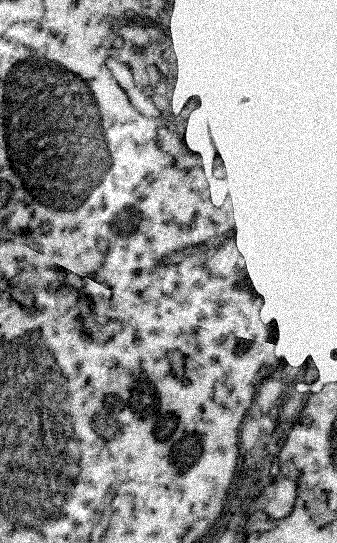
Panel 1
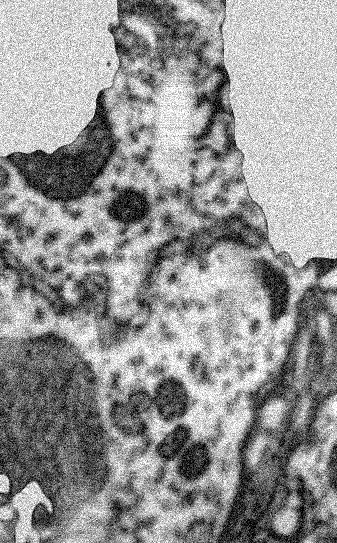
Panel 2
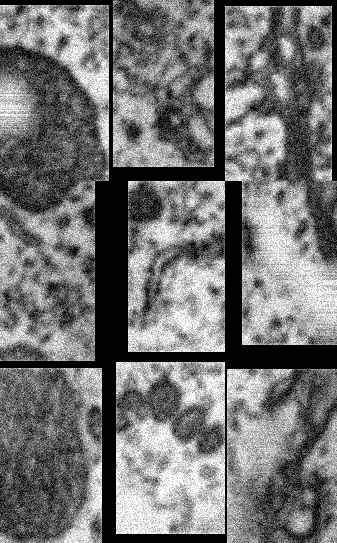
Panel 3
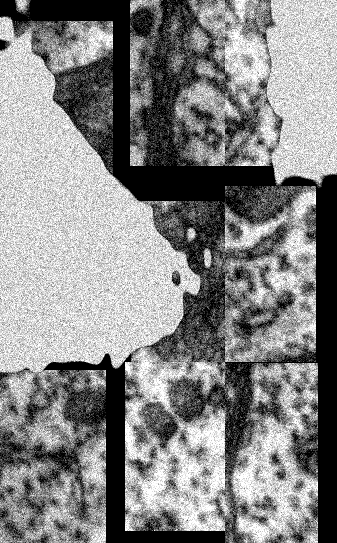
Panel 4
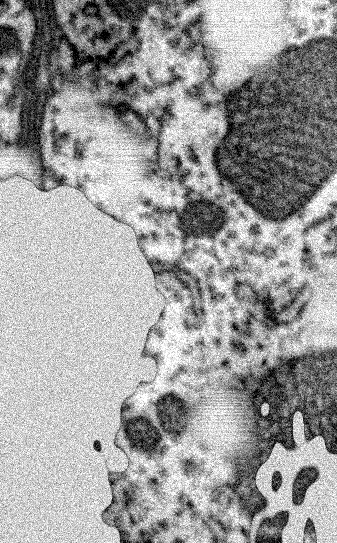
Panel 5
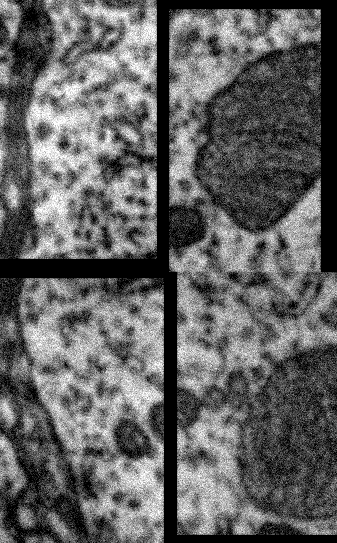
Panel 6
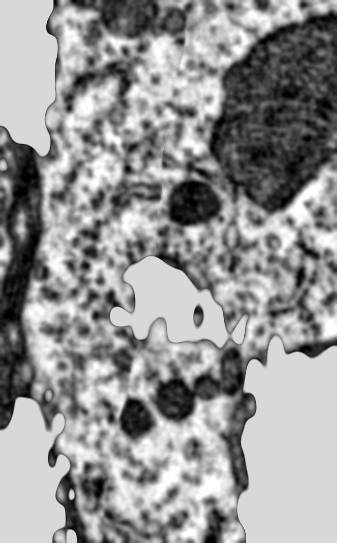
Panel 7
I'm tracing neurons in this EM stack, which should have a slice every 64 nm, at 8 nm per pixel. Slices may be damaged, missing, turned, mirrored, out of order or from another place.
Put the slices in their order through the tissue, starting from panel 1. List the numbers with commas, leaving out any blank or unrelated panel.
1, 2, 3, 4, 5, 6, 7

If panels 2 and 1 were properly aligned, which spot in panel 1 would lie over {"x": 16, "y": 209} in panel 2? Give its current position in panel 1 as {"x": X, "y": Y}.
{"x": 19, "y": 224}

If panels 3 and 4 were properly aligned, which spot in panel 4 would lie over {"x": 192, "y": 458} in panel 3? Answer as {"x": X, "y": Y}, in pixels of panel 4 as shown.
{"x": 159, "y": 456}

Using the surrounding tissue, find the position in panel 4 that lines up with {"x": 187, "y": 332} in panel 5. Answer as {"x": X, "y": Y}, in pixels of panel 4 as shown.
{"x": 68, "y": 521}

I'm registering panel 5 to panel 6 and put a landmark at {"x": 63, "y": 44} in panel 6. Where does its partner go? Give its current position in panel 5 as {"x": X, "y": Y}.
{"x": 75, "y": 57}

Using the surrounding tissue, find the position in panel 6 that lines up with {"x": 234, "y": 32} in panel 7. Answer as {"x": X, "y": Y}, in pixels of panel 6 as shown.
{"x": 215, "y": 57}

